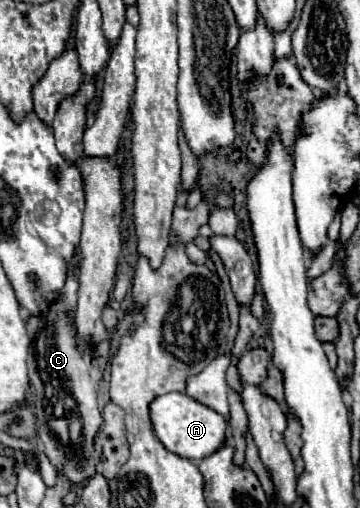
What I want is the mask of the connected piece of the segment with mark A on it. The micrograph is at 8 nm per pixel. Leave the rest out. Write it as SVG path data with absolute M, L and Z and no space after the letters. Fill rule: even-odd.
M169 392L163 396L157 396L149 404L149 416L153 424L153 432L157 440L173 454L189 460L201 460L207 454L215 452L223 440L225 440L225 430L227 422L223 416L219 416L215 410L199 404L197 400L191 400L189 396L181 392Z

